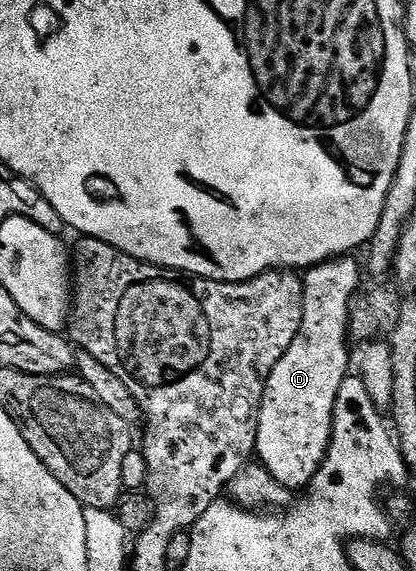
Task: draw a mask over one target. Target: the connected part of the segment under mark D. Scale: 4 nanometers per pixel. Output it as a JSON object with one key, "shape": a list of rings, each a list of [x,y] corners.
{"shape":[[[347,254],[305,269],[302,276],[304,314],[300,322],[300,330],[296,338],[292,338],[292,346],[288,346],[284,358],[276,362],[264,390],[262,409],[258,419],[256,456],[262,467],[267,468],[278,482],[291,490],[302,487],[305,489],[313,484],[314,476],[325,462],[326,452],[330,449],[336,394],[340,394],[340,386],[351,371],[350,348],[346,345],[346,340],[348,341],[352,301],[359,295],[358,283],[362,280],[363,272],[360,264],[360,269],[358,269],[354,258],[353,255]]]}

